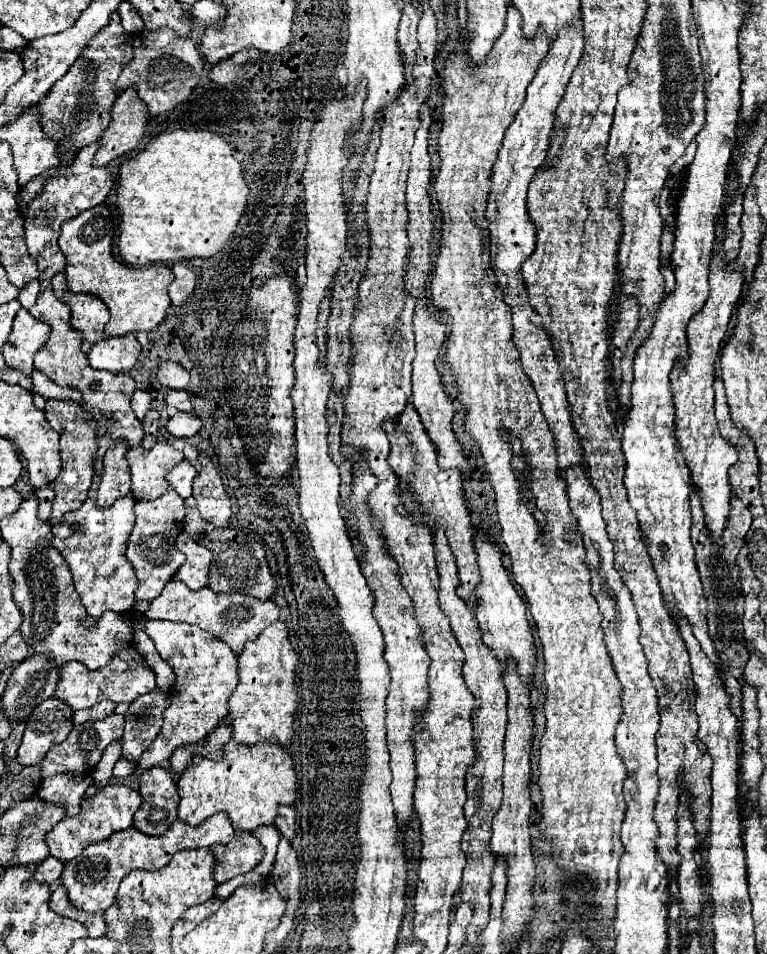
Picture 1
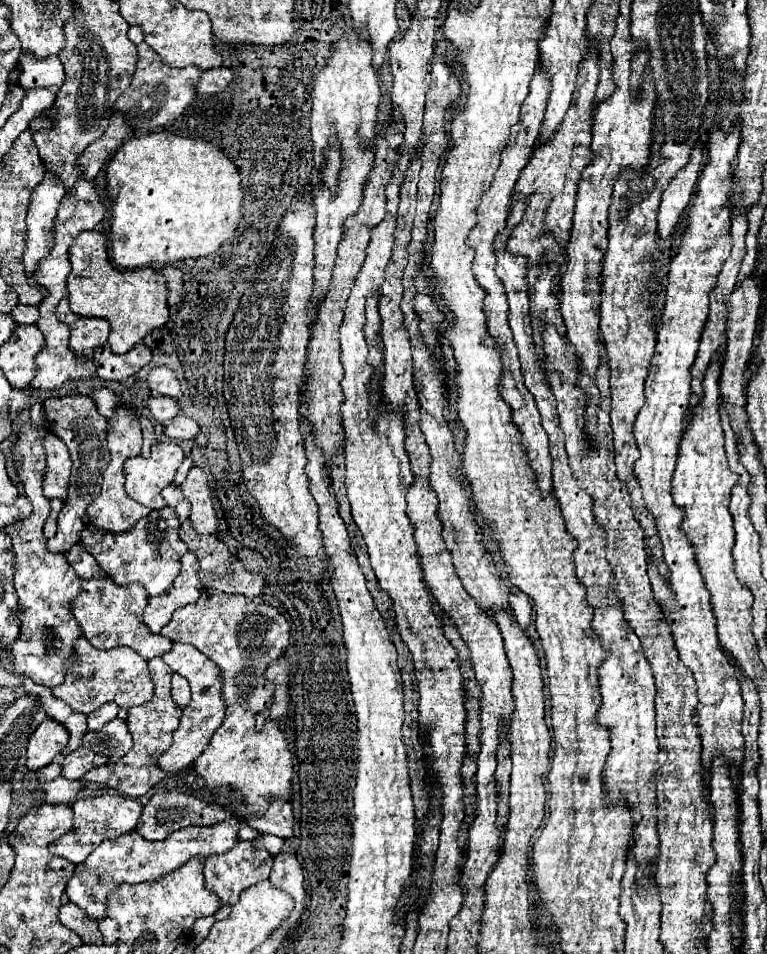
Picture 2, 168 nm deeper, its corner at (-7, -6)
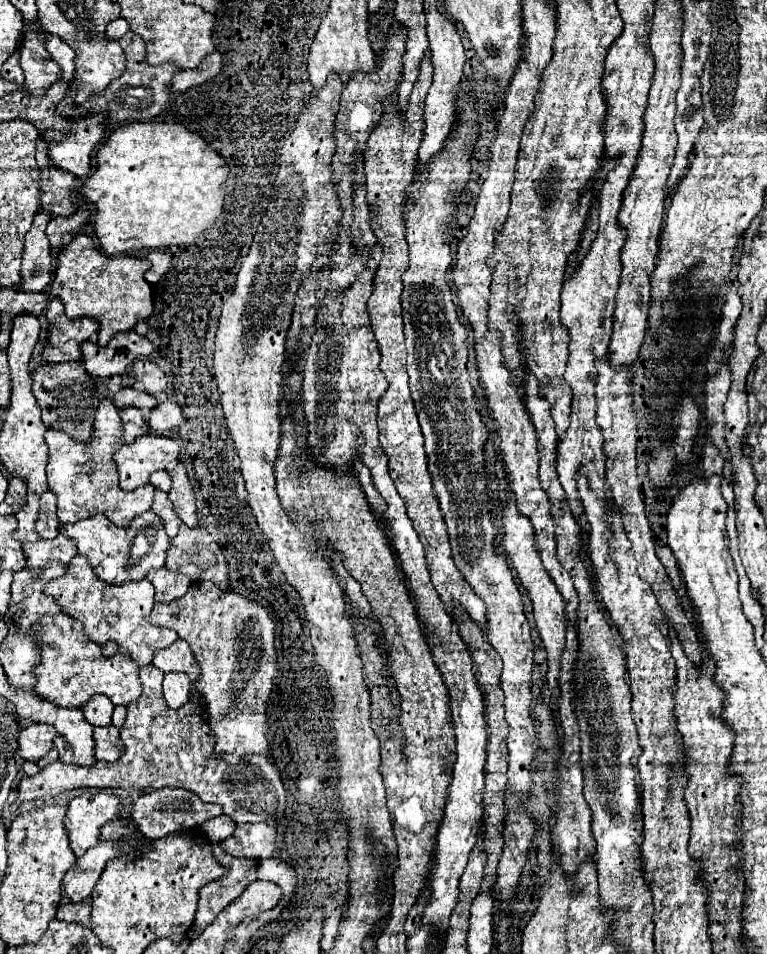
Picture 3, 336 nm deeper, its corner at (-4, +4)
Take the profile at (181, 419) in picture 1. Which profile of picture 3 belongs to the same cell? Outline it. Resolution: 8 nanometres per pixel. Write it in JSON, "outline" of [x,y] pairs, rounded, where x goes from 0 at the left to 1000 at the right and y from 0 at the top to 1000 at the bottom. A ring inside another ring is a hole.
{"outline":[[[215,418],[215,420],[207,420],[207,425],[202,425],[197,429],[192,443],[194,443],[194,450],[213,454],[213,452],[223,452],[223,450],[233,448],[239,441],[241,441],[241,437],[239,437],[236,427],[228,420]]]}

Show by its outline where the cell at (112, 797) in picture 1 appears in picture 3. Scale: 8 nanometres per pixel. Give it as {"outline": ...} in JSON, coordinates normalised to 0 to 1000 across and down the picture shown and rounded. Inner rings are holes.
{"outline":[[[113,829],[90,842],[85,867],[90,871],[93,890],[100,898],[126,886],[132,865],[155,856],[158,846],[155,835],[134,829]]]}

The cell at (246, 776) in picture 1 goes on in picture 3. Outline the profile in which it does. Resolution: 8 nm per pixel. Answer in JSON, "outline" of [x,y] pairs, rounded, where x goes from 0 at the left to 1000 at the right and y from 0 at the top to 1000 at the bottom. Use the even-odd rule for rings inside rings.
{"outline":[[[254,609],[246,619],[218,634],[205,632],[197,640],[197,653],[205,657],[218,657],[231,661],[233,670],[244,672],[254,693],[262,699],[262,710],[254,716],[259,729],[270,735],[272,760],[280,770],[280,789],[306,789],[306,791],[330,791],[330,789],[353,789],[353,777],[348,775],[348,749],[346,741],[356,720],[356,710],[361,708],[361,682],[359,682],[359,653],[351,640],[332,630],[317,628],[306,622],[286,619],[275,609]]]}

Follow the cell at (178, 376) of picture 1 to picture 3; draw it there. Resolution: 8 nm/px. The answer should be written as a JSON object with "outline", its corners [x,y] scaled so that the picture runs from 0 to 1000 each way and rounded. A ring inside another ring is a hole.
{"outline":[[[184,376],[173,383],[173,395],[176,395],[176,406],[194,414],[210,414],[218,406],[218,395],[215,391],[205,385],[205,381]]]}

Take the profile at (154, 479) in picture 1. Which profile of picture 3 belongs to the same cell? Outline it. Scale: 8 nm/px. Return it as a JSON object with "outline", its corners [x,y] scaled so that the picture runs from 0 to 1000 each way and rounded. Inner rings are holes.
{"outline":[[[184,456],[171,466],[158,466],[147,483],[155,494],[160,515],[173,515],[194,506],[194,498],[220,492],[233,481],[233,466],[226,460],[207,456]]]}

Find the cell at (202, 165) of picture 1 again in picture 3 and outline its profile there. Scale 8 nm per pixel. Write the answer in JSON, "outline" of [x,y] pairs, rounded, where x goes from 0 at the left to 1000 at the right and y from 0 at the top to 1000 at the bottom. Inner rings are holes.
{"outline":[[[189,127],[189,129],[168,129],[160,131],[155,135],[150,135],[137,152],[129,156],[126,160],[126,179],[103,196],[103,209],[108,213],[116,213],[124,217],[124,244],[129,251],[129,259],[137,267],[155,267],[155,265],[176,265],[176,263],[197,263],[197,261],[213,261],[220,257],[241,257],[241,255],[252,255],[252,251],[257,246],[262,246],[267,240],[272,240],[283,227],[291,221],[291,209],[293,209],[293,190],[296,190],[296,181],[299,175],[293,171],[291,165],[286,165],[286,160],[280,160],[278,156],[272,156],[272,152],[257,142],[249,139],[246,135],[236,133],[233,129],[205,129],[205,127]]]}

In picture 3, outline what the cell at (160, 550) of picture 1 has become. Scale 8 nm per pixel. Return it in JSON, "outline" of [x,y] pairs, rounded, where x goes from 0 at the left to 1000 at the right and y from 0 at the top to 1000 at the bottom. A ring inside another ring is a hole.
{"outline":[[[197,536],[176,542],[166,552],[150,552],[137,540],[129,538],[93,550],[80,550],[77,559],[90,561],[90,565],[98,567],[103,582],[116,586],[116,592],[121,594],[126,607],[142,613],[186,607],[194,596],[207,596],[215,592],[220,575],[220,563],[215,561],[213,548]]]}

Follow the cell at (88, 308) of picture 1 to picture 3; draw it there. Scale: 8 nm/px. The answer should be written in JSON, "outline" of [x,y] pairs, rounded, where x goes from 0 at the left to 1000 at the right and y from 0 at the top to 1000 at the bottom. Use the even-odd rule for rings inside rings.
{"outline":[[[69,313],[59,326],[61,332],[61,347],[64,355],[53,370],[53,374],[64,381],[85,381],[85,378],[103,378],[106,374],[106,360],[119,355],[129,341],[119,332],[108,334],[90,334],[82,326],[82,318]]]}

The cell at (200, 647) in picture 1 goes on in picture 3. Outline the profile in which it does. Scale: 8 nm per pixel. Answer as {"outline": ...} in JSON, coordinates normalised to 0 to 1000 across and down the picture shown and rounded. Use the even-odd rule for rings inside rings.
{"outline":[[[231,670],[223,678],[207,680],[199,691],[210,691],[210,697],[207,699],[215,705],[220,705],[220,703],[239,703],[239,705],[244,705],[249,710],[252,718],[254,718],[254,714],[262,708],[262,701],[257,697],[254,689],[249,687],[246,676],[241,672],[236,672],[236,670]]]}

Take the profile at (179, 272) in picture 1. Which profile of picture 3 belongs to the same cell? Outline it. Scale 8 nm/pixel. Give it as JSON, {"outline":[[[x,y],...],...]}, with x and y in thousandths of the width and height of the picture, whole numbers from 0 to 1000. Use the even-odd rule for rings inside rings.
{"outline":[[[194,263],[189,269],[197,274],[197,282],[189,286],[189,292],[199,299],[218,286],[218,282],[223,278],[223,269],[213,263]]]}

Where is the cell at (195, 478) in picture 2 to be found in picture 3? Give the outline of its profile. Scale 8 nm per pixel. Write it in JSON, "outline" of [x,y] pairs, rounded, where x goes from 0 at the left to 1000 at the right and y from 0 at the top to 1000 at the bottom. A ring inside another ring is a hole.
{"outline":[[[231,485],[231,487],[220,490],[220,500],[226,504],[223,515],[220,515],[220,523],[226,527],[226,534],[228,534],[231,542],[244,552],[257,552],[259,542],[257,542],[257,536],[254,536],[254,519],[252,519],[252,513],[246,508],[244,490],[239,485]]]}

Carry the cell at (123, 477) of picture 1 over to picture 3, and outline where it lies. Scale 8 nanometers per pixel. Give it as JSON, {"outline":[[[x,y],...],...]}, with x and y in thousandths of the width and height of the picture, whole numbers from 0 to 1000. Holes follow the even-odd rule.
{"outline":[[[134,418],[124,433],[124,456],[116,462],[100,462],[85,452],[61,452],[59,462],[64,469],[61,506],[64,515],[74,521],[74,542],[80,548],[100,548],[106,544],[134,538],[147,550],[163,552],[179,540],[197,534],[199,510],[189,508],[179,515],[160,515],[155,510],[153,492],[147,485],[147,475],[158,469],[160,443],[155,429],[145,418]]]}

